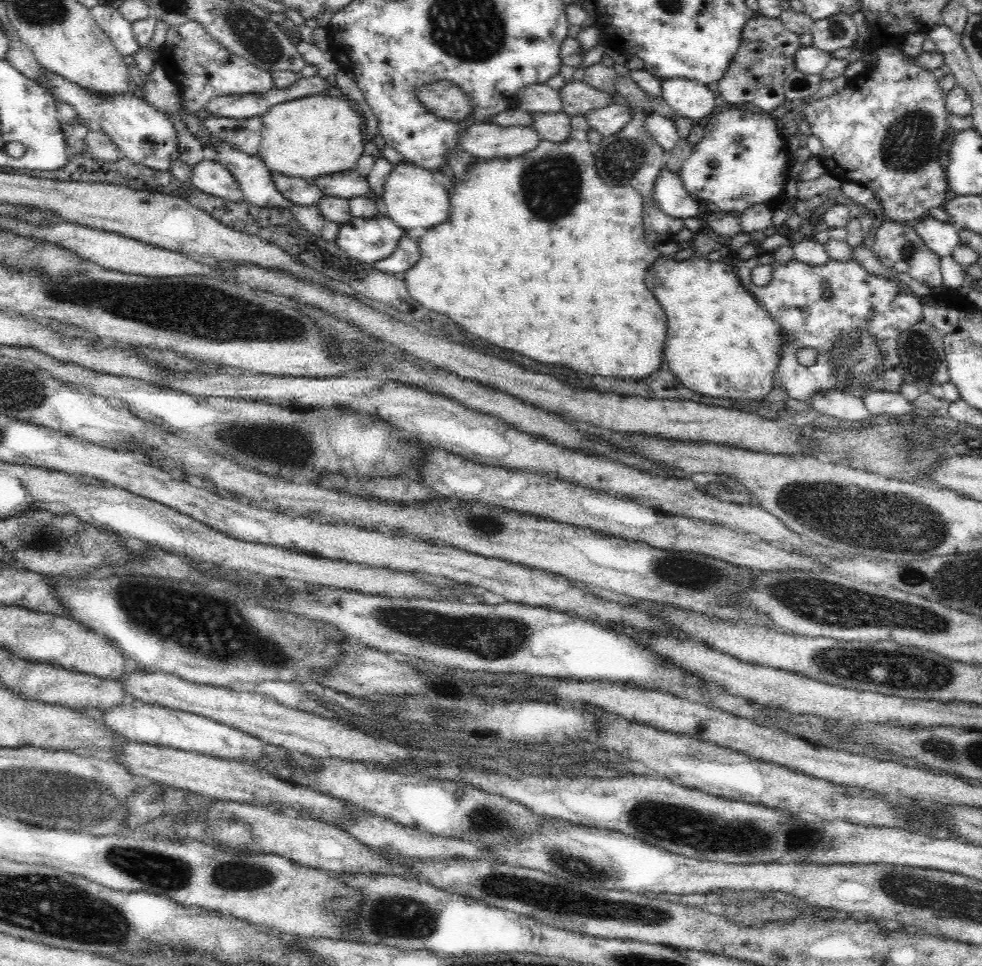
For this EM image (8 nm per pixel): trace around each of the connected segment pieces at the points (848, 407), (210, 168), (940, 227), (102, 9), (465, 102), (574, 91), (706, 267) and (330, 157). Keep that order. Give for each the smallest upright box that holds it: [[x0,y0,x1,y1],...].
[[810,390,874,422],[190,160,244,202],[916,218,960,258],[92,6,140,56],[416,82,472,122],[558,80,616,118],[646,256,788,400],[258,96,366,180]]

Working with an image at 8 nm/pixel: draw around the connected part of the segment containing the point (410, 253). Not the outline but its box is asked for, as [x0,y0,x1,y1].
[374,236,420,276]

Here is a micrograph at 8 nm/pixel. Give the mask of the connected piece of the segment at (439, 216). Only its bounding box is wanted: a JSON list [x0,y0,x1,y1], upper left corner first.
[380,162,450,230]

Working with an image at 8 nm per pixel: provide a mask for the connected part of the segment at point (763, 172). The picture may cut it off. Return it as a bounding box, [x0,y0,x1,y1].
[680,106,790,214]

